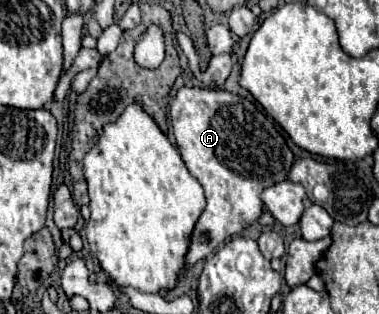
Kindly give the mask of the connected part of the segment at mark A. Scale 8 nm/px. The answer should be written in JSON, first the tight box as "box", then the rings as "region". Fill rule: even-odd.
{"box":[169,86,293,276],"region":[[[183,86],[171,102],[169,116],[179,154],[187,170],[203,186],[207,198],[207,206],[193,228],[185,254],[185,270],[181,274],[185,276],[199,260],[213,254],[221,242],[243,232],[261,216],[263,202],[259,194],[267,186],[287,180],[293,166],[293,152],[285,142],[283,130],[273,118],[269,120],[265,116],[263,108],[225,90]]]}

